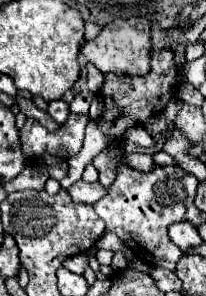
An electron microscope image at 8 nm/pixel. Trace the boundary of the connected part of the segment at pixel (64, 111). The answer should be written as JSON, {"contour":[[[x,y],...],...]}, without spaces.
{"contour":[[[54,100],[48,104],[48,114],[58,122],[58,124],[64,124],[70,110],[68,110],[68,104],[64,100]]]}

